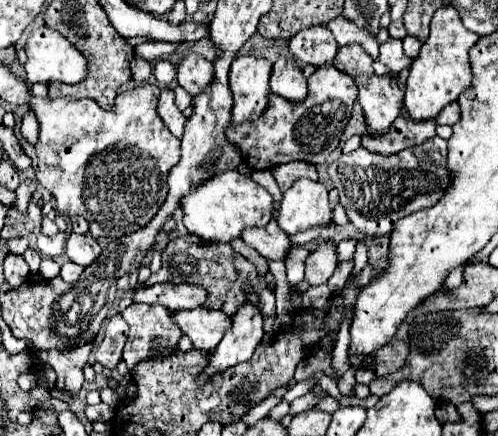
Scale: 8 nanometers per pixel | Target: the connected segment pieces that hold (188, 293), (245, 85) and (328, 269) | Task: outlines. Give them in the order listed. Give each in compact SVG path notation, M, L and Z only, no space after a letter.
M158 283L136 293L136 301L160 303L170 311L196 309L204 305L204 299L208 299L208 291L204 291L204 287L192 287L188 283Z
M240 55L234 59L230 69L230 91L234 95L234 123L254 121L264 113L270 95L270 69L272 63L268 59L252 55Z
M322 239L318 247L306 259L306 279L312 287L326 283L338 265L336 243L332 239Z

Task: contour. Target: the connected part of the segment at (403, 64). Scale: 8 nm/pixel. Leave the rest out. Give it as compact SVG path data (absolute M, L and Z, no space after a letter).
M390 37L386 43L380 45L380 57L378 57L390 71L402 71L410 67L410 59L402 51L402 41Z

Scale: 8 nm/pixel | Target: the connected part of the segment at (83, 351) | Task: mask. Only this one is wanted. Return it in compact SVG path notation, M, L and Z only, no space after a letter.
M84 343L84 347L76 347L72 351L48 351L48 361L46 367L54 369L58 375L58 387L68 391L68 393L78 393L84 375L82 367L88 361L88 355L92 351L94 343Z

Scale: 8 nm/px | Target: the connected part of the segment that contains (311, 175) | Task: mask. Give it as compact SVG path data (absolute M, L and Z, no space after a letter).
M292 161L292 163L284 163L284 165L276 165L272 169L272 175L274 175L274 179L282 191L292 187L292 183L300 177L308 177L312 181L318 181L316 167L312 163L304 163L304 161Z

